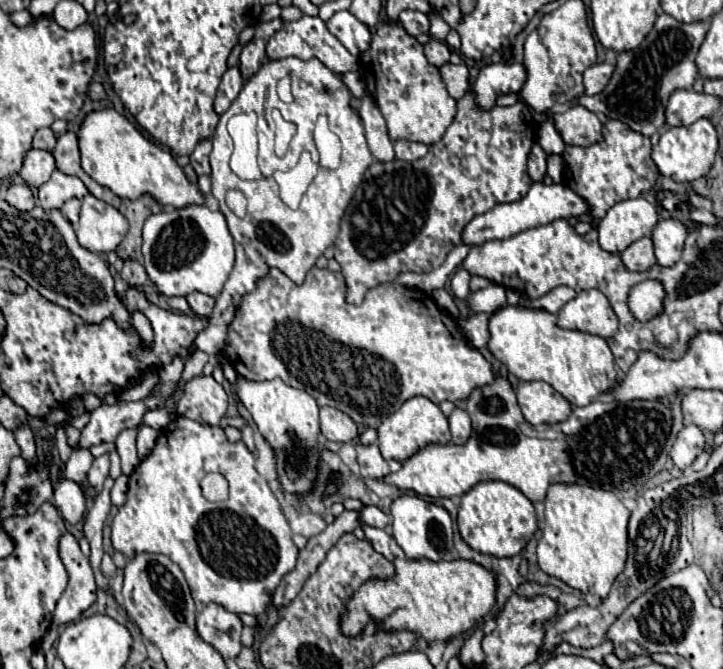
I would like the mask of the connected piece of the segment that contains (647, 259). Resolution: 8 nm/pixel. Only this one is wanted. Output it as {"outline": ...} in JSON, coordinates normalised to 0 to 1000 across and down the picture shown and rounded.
{"outline":[[[889,354],[889,357],[873,363],[856,381],[859,381],[864,402],[870,402],[870,405],[892,405],[909,393],[903,384],[903,363],[898,360],[898,354]]]}

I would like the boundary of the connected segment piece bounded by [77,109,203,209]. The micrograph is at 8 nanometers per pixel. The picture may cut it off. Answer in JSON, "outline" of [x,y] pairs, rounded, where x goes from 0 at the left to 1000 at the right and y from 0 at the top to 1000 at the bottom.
{"outline":[[[159,163],[120,169],[107,193],[107,211],[115,256],[137,277],[151,280],[167,297],[189,297],[192,291],[206,288],[223,306],[237,306],[242,312],[281,303],[281,291],[270,277],[259,271],[253,253],[242,244],[239,232],[198,205],[195,196],[189,196]]]}

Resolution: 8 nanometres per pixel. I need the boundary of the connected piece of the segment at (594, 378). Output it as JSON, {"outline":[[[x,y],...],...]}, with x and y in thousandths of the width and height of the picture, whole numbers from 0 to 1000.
{"outline":[[[701,456],[682,465],[676,477],[676,528],[721,570],[754,570],[790,605],[812,605],[853,570],[853,549],[840,510],[826,501],[776,492],[770,474],[754,462]]]}

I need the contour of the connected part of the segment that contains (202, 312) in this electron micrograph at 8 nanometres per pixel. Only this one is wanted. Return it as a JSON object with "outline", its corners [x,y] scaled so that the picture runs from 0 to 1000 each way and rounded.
{"outline":[[[275,435],[261,438],[256,447],[259,447],[261,459],[264,459],[275,474],[289,474],[292,465],[295,465],[295,456],[297,456],[297,447],[295,447],[295,444],[289,444],[289,441],[284,441],[284,438],[275,438]]]}

